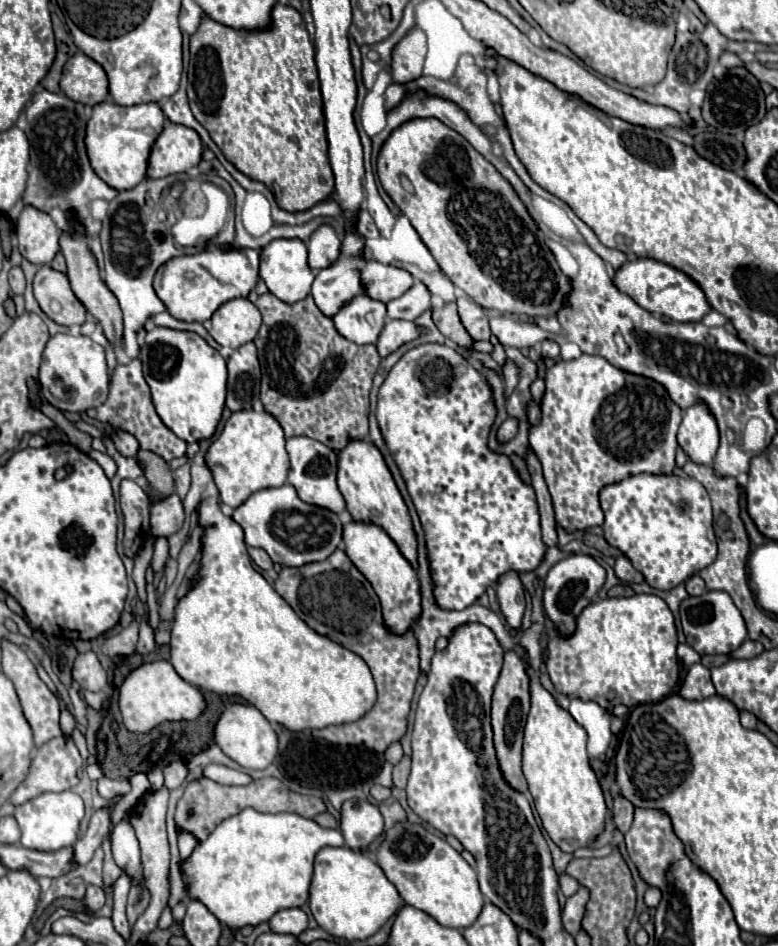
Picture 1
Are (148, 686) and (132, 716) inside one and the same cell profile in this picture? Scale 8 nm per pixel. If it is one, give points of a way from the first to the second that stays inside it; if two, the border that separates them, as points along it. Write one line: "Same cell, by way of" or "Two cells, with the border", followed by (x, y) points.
Same cell, by way of (140, 703)

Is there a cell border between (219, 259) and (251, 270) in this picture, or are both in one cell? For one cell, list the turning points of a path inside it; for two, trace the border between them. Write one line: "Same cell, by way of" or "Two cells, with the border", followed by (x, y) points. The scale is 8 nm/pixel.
Same cell, by way of (234, 265)

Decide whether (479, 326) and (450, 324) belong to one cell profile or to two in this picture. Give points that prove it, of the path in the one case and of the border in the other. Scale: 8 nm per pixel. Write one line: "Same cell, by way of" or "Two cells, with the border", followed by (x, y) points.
Two cells, with the border (456, 302), (461, 322), (463, 323), (463, 326), (465, 326), (465, 330), (467, 330), (467, 332), (471, 335), (471, 338), (473, 338), (474, 341)

